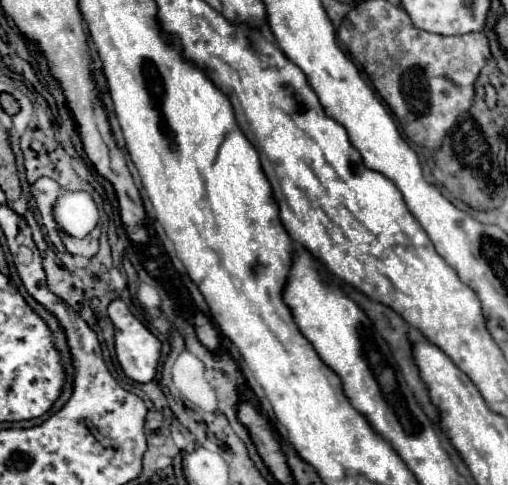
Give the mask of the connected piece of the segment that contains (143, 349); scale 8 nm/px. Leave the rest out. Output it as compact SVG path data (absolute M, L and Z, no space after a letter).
M113 300L107 308L107 314L109 314L113 328L115 328L117 360L121 364L125 376L135 380L135 382L151 382L155 376L155 370L157 370L157 362L159 362L159 354L161 354L161 342L129 312L125 302Z

